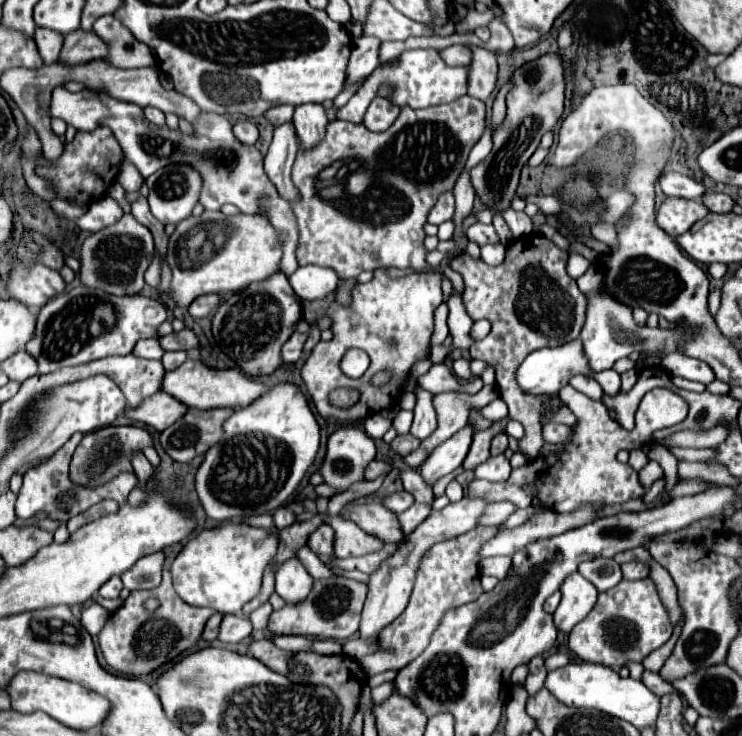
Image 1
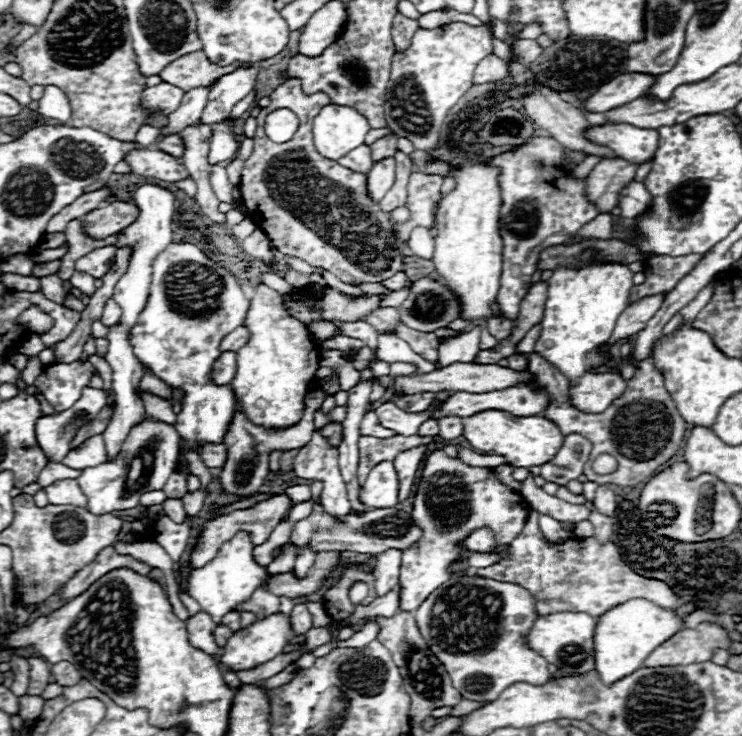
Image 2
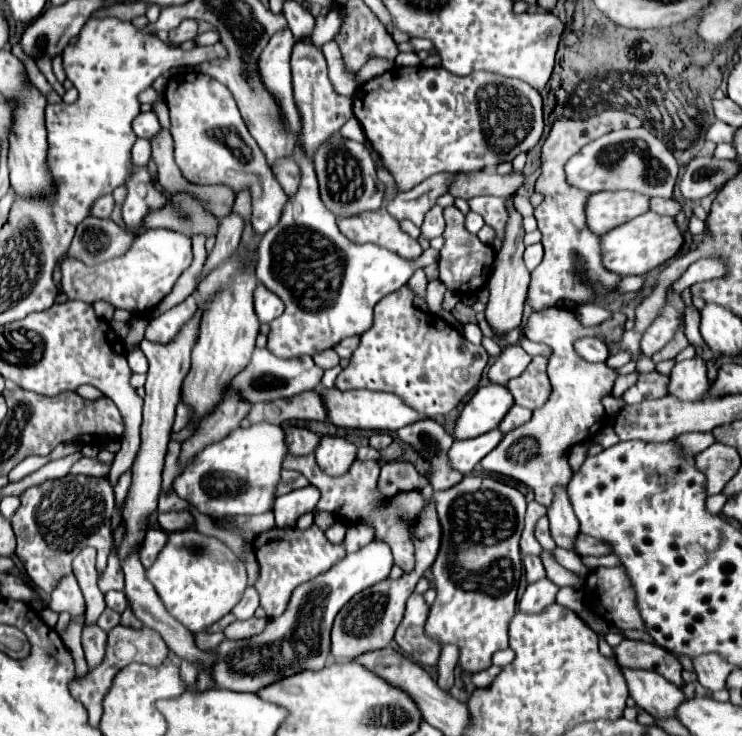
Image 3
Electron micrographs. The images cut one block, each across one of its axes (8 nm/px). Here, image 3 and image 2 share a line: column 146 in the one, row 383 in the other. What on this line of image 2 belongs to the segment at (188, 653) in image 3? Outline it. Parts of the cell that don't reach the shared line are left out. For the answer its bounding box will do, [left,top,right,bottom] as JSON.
[570,374,626,412]

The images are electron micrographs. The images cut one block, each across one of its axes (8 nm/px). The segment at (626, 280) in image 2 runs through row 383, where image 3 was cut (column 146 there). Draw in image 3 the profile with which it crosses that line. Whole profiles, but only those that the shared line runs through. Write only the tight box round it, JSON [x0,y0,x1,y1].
[146,528,246,632]

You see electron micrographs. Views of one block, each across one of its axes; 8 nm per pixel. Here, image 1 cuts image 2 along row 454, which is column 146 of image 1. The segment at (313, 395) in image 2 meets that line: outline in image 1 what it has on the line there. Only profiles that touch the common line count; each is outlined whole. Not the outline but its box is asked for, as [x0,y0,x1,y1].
[80,214,154,296]

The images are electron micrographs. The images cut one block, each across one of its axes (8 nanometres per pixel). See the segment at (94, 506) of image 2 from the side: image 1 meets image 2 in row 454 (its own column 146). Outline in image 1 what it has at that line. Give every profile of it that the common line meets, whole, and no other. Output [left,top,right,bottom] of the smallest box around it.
[52,88,298,276]

